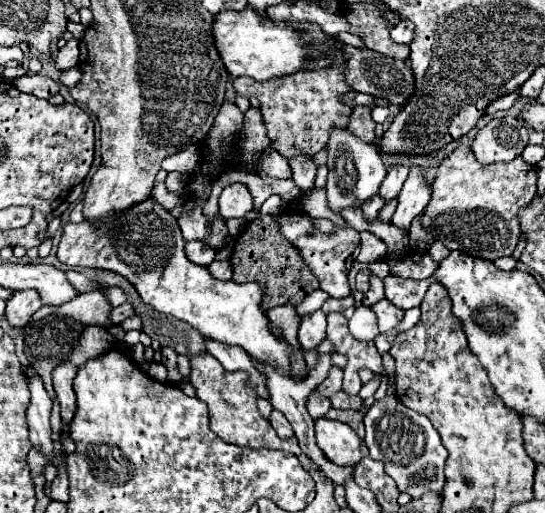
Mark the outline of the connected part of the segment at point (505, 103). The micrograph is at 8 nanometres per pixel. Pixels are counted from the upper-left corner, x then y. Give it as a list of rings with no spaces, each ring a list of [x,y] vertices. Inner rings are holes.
[[[509,93],[509,95],[503,95],[503,97],[499,97],[497,101],[493,101],[493,105],[489,105],[489,109],[487,109],[487,115],[493,115],[495,111],[499,111],[499,109],[509,109],[513,103],[515,103],[515,99],[519,97],[519,93]]]

